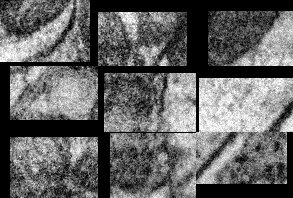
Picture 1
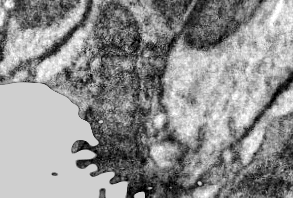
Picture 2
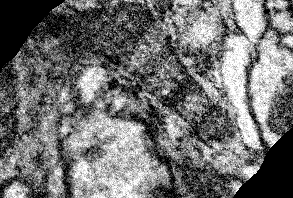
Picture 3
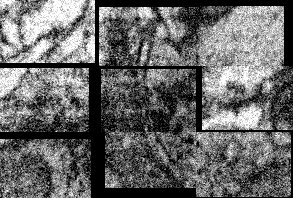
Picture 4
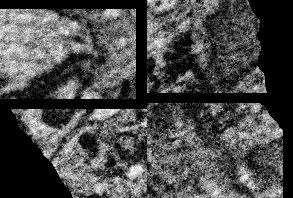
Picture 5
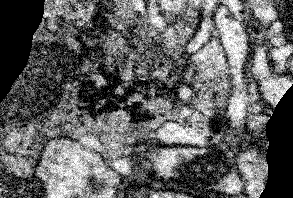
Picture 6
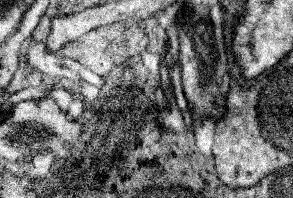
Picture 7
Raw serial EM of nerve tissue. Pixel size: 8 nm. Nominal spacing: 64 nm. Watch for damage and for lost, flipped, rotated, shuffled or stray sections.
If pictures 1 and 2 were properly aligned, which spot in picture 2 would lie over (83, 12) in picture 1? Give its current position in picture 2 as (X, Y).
(91, 16)

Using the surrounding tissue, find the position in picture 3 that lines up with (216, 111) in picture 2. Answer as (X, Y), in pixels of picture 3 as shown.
(91, 142)

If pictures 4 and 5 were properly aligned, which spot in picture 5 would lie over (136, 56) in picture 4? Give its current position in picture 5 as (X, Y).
(114, 141)

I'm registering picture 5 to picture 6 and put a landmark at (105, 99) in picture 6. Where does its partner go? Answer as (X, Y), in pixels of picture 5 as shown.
(174, 63)

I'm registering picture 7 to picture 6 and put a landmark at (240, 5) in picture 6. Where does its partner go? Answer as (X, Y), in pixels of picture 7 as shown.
(27, 40)

